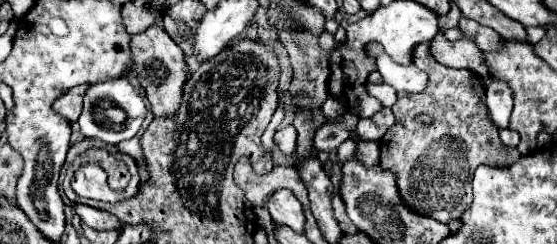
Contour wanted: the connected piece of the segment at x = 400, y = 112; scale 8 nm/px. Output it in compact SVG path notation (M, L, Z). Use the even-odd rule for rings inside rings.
M431 41L415 45L411 61L415 65L423 65L423 71L429 75L429 81L423 93L397 93L397 101L393 105L395 125L389 127L381 139L381 167L389 169L395 175L399 195L411 211L449 223L451 217L461 219L461 215L469 209L471 177L479 165L509 167L521 159L521 153L517 149L507 149L499 141L497 127L493 125L485 105L485 87L479 75L469 69L451 69L435 61L435 57L431 55ZM423 113L429 113L431 123L425 125L417 121L417 117Z

